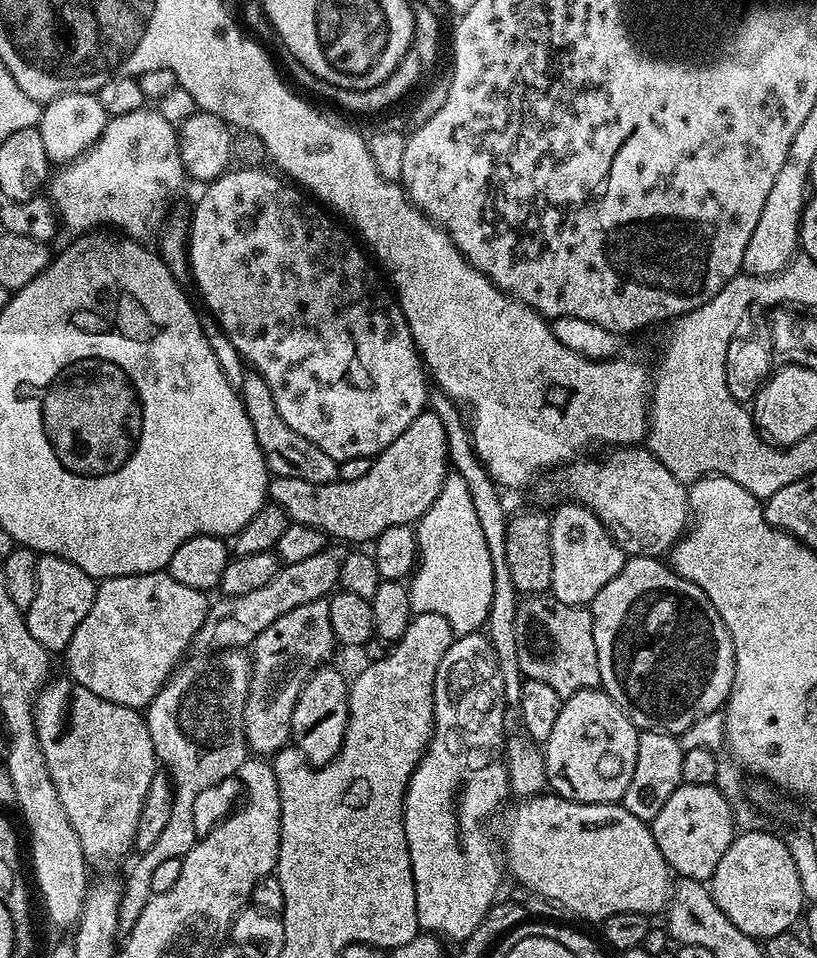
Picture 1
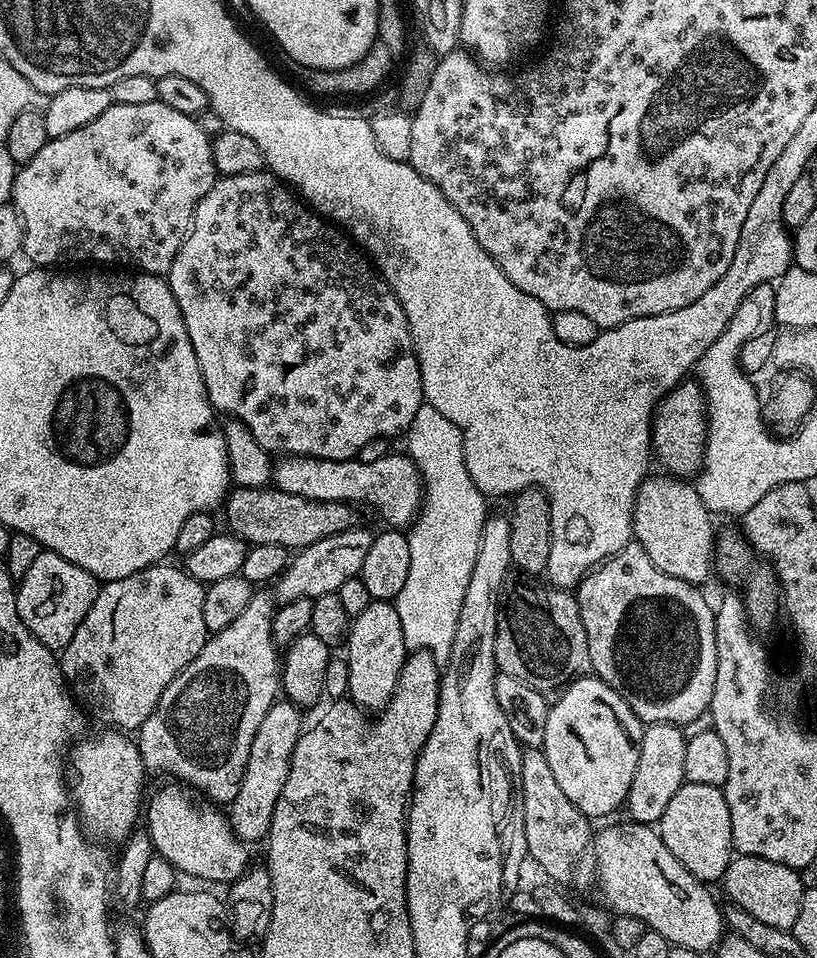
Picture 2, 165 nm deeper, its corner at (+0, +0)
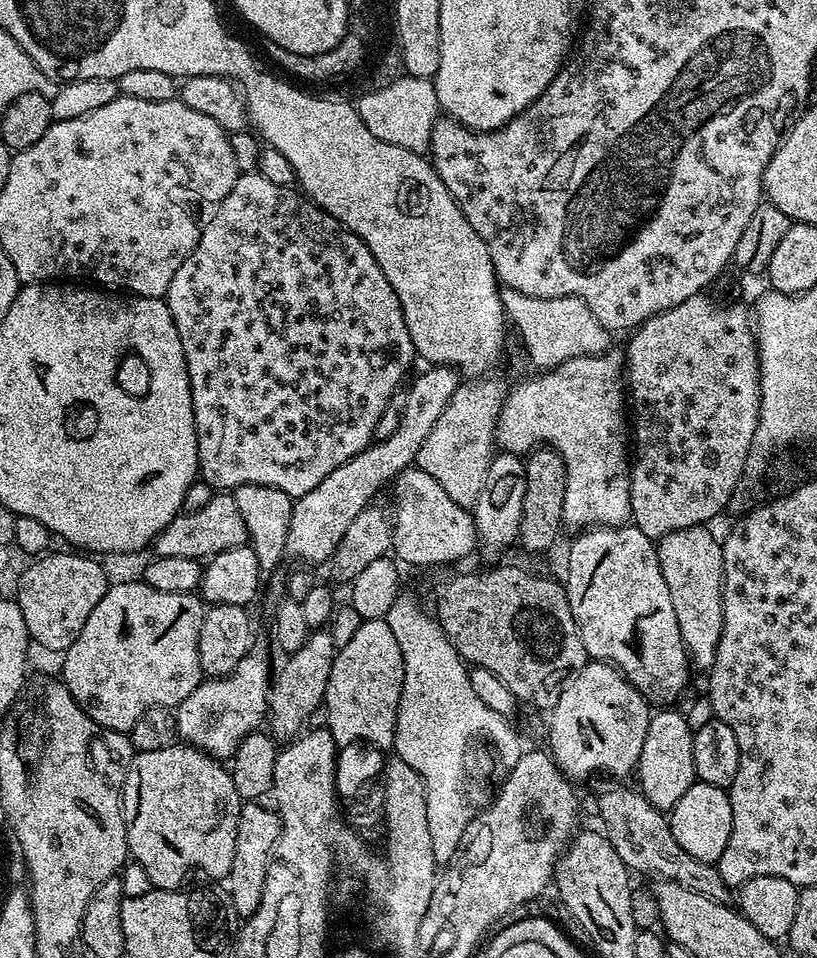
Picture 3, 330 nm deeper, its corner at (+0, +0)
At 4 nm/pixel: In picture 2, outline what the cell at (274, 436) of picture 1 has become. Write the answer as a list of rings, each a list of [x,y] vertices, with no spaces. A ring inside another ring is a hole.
[[[389,454],[378,458],[378,462],[284,456],[275,461],[272,481],[281,492],[291,496],[301,496],[318,502],[342,502],[353,506],[365,504],[366,507],[373,508],[392,530],[407,529],[419,516],[424,499],[424,482],[420,479],[416,463],[407,454]]]

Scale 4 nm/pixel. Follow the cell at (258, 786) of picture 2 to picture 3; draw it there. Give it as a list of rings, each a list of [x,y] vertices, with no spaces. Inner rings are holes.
[[[309,631],[306,642],[285,659],[288,661],[281,666],[277,676],[275,673],[268,689],[266,724],[267,727],[272,727],[273,734],[280,739],[280,742],[288,742],[301,735],[305,731],[304,723],[307,722],[308,716],[321,711],[337,651],[331,631]]]

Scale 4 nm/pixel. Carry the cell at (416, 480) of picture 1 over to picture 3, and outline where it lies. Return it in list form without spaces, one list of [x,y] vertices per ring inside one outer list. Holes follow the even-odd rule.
[[[214,494],[206,506],[195,508],[193,512],[181,511],[170,526],[157,534],[154,541],[156,556],[166,558],[190,558],[201,562],[222,554],[231,548],[242,548],[248,544],[246,522],[238,514],[238,506],[231,494]]]

